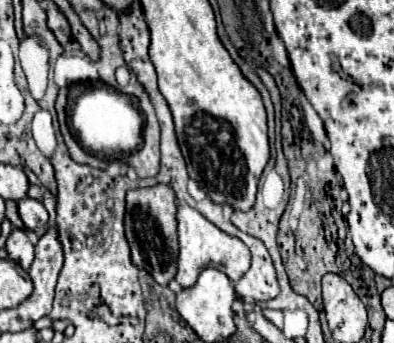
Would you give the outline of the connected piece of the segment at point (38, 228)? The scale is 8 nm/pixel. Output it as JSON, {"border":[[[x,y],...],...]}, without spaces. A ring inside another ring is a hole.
{"border":[[[32,198],[18,200],[18,214],[24,226],[32,232],[42,232],[48,224],[48,212],[40,200],[32,200]]]}

